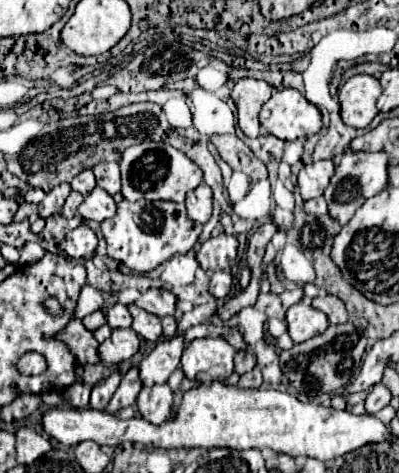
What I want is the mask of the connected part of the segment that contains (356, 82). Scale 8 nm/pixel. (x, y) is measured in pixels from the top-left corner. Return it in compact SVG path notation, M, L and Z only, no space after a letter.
M354 75L354 77L350 77L338 91L340 105L342 105L340 115L342 115L344 123L348 127L366 127L378 115L376 99L380 97L380 93L382 93L382 87L380 87L376 77L372 77L372 75Z

